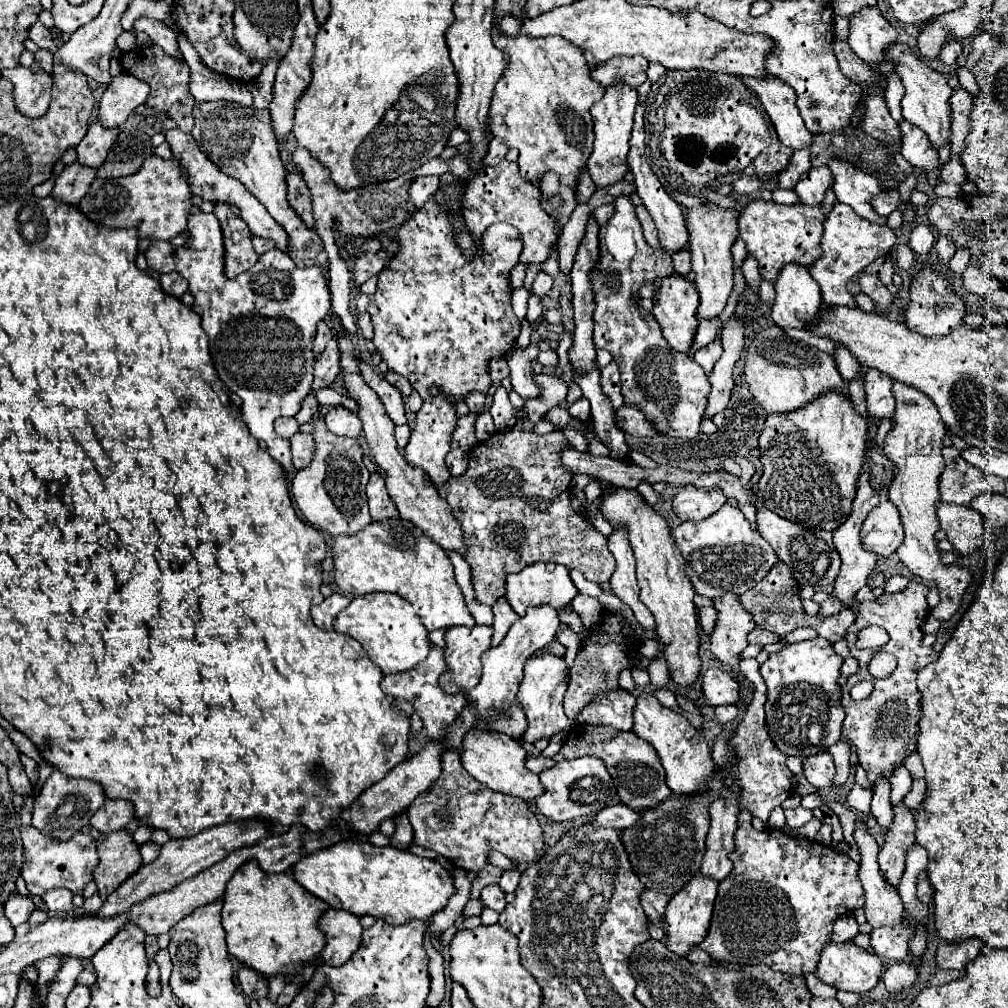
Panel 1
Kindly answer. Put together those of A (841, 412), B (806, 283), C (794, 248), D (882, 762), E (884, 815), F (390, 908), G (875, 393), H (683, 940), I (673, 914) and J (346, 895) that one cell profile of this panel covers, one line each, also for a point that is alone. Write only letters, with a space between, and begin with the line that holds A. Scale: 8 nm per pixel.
A
B
C
D
E
F J
G
H I

